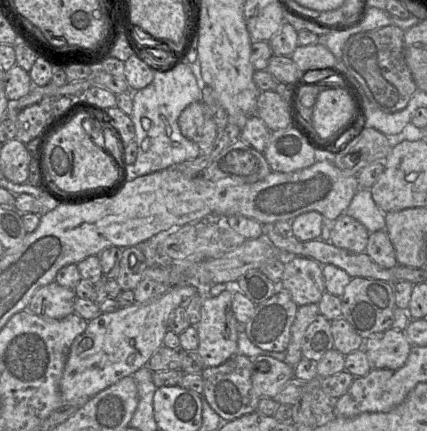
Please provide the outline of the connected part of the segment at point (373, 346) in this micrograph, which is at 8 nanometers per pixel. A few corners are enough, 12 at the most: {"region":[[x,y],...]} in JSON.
{"region":[[392,328],[362,346],[372,369],[404,366],[411,348]]}

